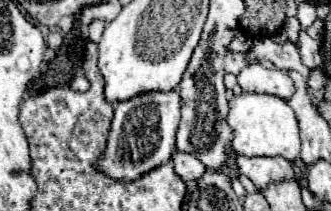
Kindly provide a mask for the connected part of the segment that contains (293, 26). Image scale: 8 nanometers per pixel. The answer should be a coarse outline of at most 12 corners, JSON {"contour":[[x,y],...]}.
{"contour":[[286,17],[283,27],[289,40],[298,47],[300,23],[296,17]]}

